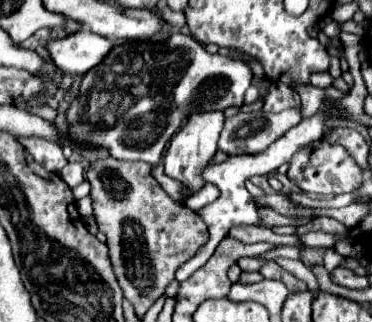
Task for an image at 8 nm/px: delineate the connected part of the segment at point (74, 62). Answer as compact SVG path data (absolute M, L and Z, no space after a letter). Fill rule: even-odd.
M79 30L61 40L49 40L47 44L55 66L63 72L79 76L95 68L107 56L107 52L111 52L111 48L113 44L107 38L95 36L95 32L89 30Z

